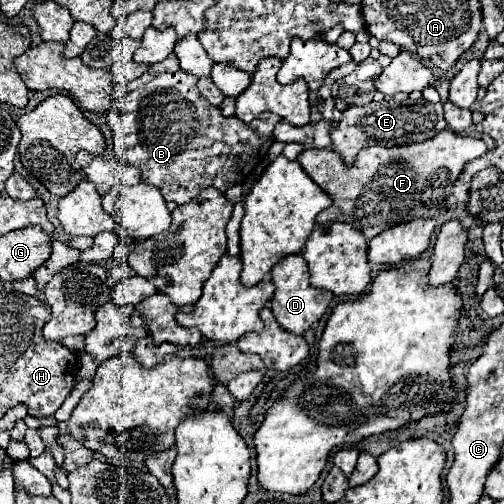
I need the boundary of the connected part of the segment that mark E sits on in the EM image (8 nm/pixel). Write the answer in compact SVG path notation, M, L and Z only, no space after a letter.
M396 94L392 100L370 102L368 106L352 106L348 112L342 112L342 120L338 122L338 130L332 132L332 146L340 152L346 164L354 164L356 154L368 146L404 146L414 142L424 142L436 136L440 130L446 128L446 120L442 116L442 102L438 106L420 100L410 106L410 98L406 94Z

